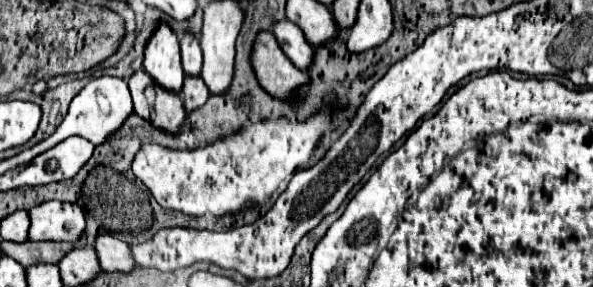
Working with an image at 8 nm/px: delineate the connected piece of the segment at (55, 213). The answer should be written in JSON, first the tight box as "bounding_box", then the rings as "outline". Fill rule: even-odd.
{"bounding_box":[29,200,85,244],"outline":[[[51,200],[29,210],[31,240],[53,240],[75,244],[85,232],[85,212],[71,202]]]}

